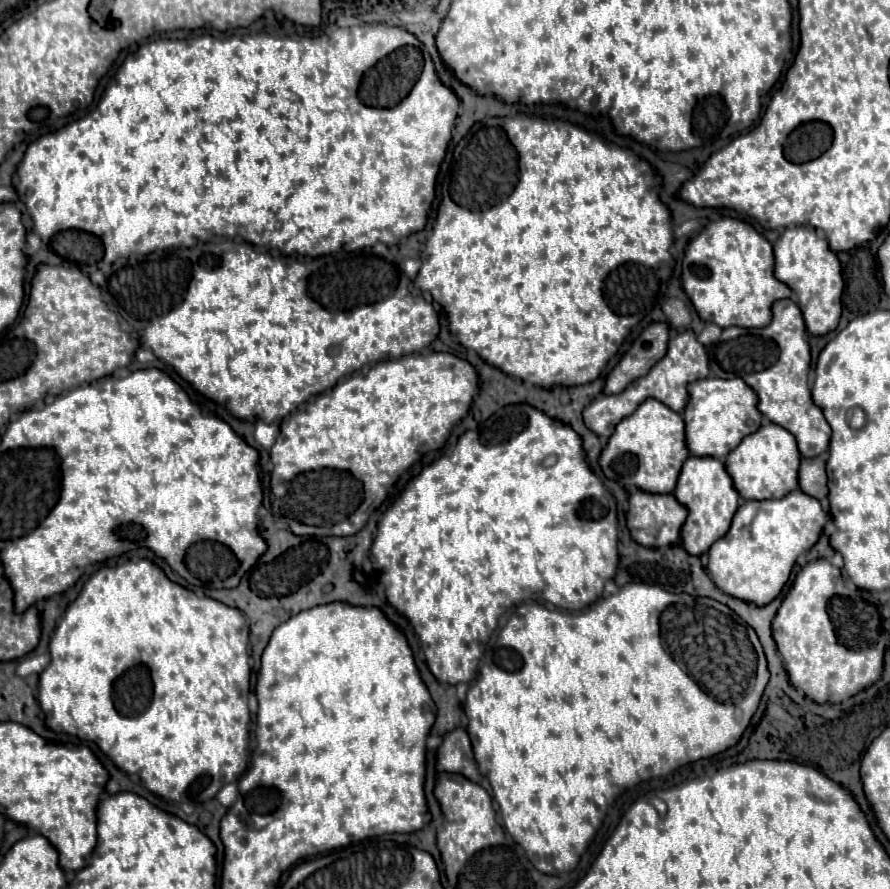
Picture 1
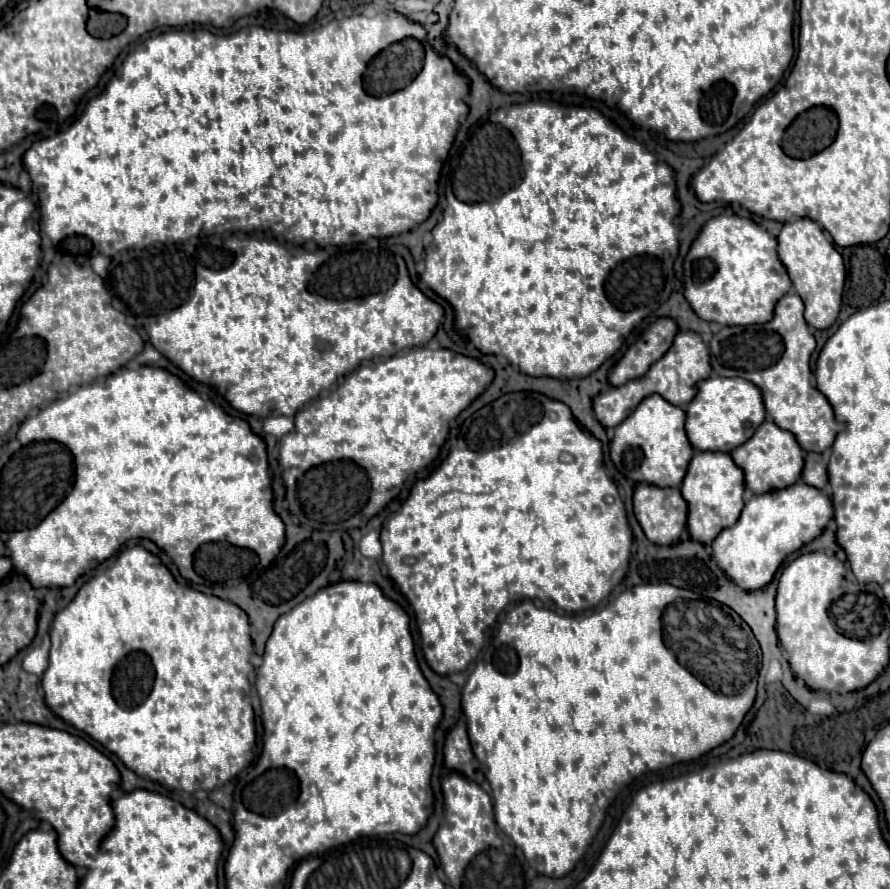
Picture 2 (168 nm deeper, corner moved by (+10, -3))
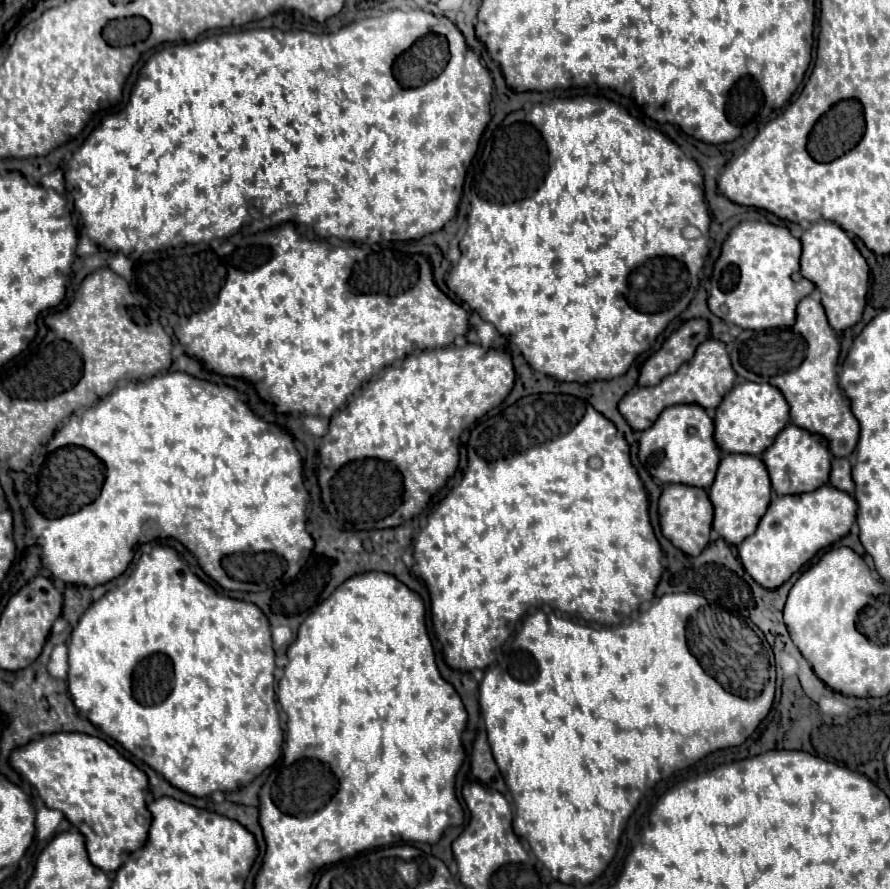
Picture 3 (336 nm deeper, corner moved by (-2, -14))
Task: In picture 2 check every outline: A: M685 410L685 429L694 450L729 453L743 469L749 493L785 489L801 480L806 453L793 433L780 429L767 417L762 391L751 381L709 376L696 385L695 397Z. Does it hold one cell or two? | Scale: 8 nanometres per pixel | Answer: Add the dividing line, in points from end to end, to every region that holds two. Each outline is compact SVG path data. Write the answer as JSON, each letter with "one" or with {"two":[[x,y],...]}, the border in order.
{"A":{"two":[[767,418],[745,442],[740,444],[730,454]]}}

